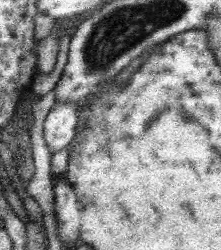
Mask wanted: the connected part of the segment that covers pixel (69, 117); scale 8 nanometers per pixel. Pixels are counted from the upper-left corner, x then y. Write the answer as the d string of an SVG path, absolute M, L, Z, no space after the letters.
M57 102L53 104L42 123L43 138L49 154L67 148L76 137L77 103Z

